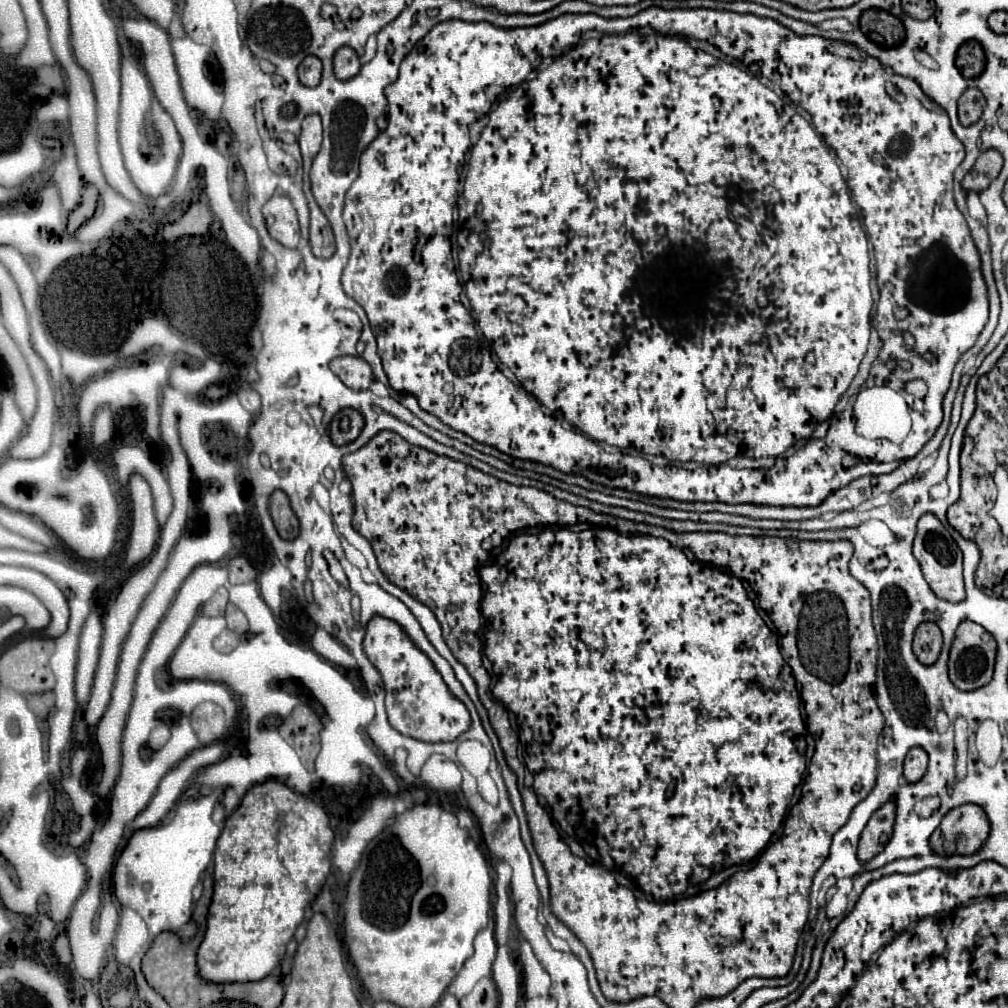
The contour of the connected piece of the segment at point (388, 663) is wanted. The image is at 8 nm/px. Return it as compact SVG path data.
M374 617L368 623L364 637L364 651L382 675L386 689L386 713L394 729L406 737L426 743L454 741L470 727L470 715L462 701L458 701L434 669L432 661L406 637L406 633L390 619Z

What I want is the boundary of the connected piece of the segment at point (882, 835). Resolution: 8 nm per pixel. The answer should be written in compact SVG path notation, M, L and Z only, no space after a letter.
M886 803L882 805L866 823L862 835L860 835L860 843L858 843L858 859L862 863L870 861L874 855L878 855L886 843L892 837L892 829L894 829L894 803Z

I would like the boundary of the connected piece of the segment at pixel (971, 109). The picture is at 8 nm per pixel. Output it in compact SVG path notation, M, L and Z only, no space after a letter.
M966 89L958 99L958 119L964 127L976 123L984 111L984 95L978 89Z

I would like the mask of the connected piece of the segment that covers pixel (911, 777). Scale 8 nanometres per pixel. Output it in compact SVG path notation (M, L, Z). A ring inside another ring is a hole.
M914 747L908 751L906 755L906 761L904 761L904 777L908 783L916 783L924 777L926 773L926 767L928 767L928 755L924 749L920 747Z

